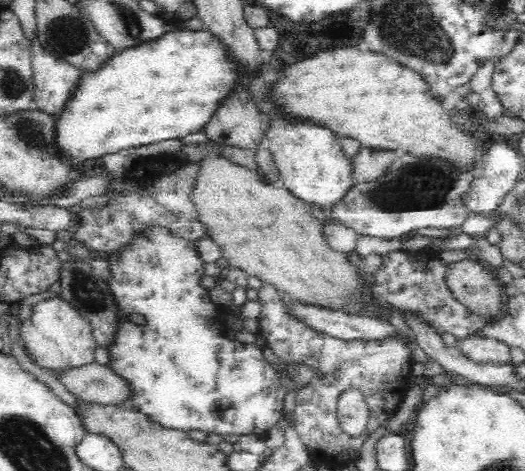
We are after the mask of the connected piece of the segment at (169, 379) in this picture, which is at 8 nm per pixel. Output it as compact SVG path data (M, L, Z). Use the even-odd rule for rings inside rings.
M150 229L128 249L110 254L108 262L113 274L108 281L124 314L142 316L144 324L124 322L116 332L116 346L110 348L110 365L116 373L132 383L136 398L134 408L150 415L162 426L176 430L203 430L226 438L237 435L264 434L283 419L282 404L288 394L300 392L322 382L324 371L304 361L270 362L256 343L245 344L220 335L212 318L214 304L207 293L203 264L194 249L194 242L176 238L164 229Z

